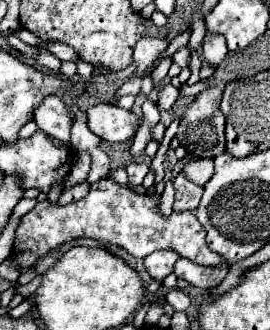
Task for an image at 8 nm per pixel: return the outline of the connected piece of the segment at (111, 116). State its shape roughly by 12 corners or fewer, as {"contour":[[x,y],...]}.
{"contour":[[114,104],[88,110],[88,128],[108,142],[134,138],[140,118]]}

